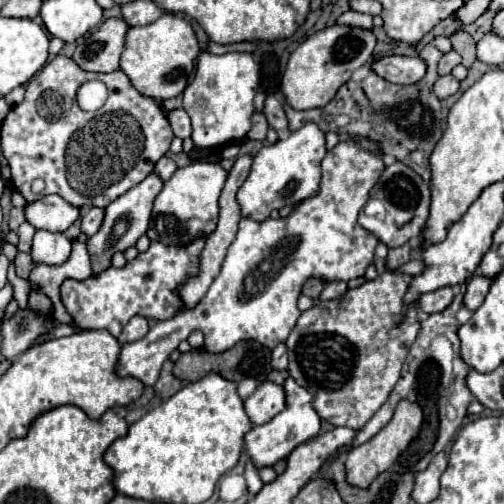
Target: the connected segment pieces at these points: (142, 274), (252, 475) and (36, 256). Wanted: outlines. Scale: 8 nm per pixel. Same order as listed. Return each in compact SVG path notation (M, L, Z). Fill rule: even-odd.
M207 235L195 237L183 247L151 241L145 253L139 253L133 261L127 261L127 265L121 269L109 267L105 273L99 273L97 277L91 275L83 281L65 279L61 283L61 301L67 313L73 317L71 327L107 329L111 335L119 337L123 327L135 315L157 321L173 317L181 309L181 301L177 301L177 285L181 285L189 273L197 273L197 257L201 257L205 241Z
M247 459L247 465L245 465L245 481L247 481L247 489L249 489L249 493L251 495L255 495L259 489L261 489L261 485L263 485L263 481L259 479L259 471L257 471L257 467L253 465L253 461L251 459Z
M39 229L33 237L31 257L33 263L45 263L45 265L61 265L71 255L71 241L63 233L51 233L45 229Z

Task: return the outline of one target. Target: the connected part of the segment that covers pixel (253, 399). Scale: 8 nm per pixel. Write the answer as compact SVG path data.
M269 381L259 383L255 393L245 401L245 411L253 425L269 423L283 409L285 409L285 391L281 385Z

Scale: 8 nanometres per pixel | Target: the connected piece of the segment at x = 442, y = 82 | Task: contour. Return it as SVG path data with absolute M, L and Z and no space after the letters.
M449 73L449 75L443 75L443 77L439 77L439 79L435 81L433 91L435 91L435 95L437 95L439 99L445 99L445 97L449 97L449 95L453 95L453 93L459 91L459 81L457 81L451 73Z

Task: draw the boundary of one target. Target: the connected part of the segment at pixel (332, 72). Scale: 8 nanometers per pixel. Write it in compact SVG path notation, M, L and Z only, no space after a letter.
M331 25L313 33L289 57L287 69L281 79L281 91L285 95L285 101L293 109L325 107L335 97L337 89L349 81L351 73L371 59L375 43L377 39L373 31L361 27Z

